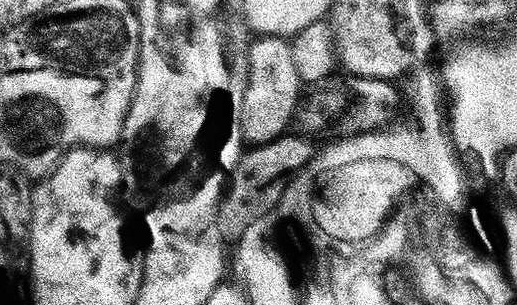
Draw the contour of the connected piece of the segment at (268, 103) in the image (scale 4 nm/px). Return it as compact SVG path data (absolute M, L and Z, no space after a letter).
M259 36L248 50L248 101L252 106L253 120L254 117L258 120L258 125L267 133L265 135L267 138L281 137L291 128L289 125L293 123L297 113L299 116L300 106L304 101L302 88L304 88L304 82L298 66L298 51L295 48L295 42L285 37Z

